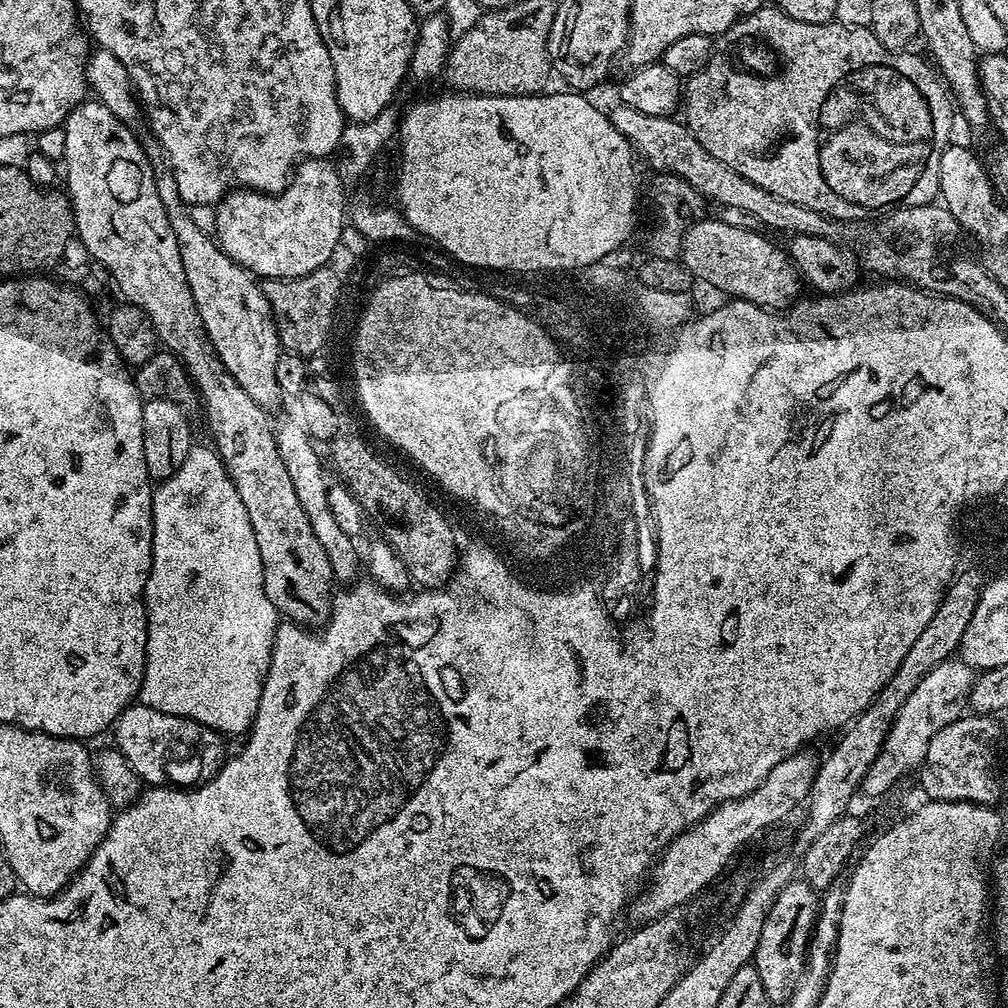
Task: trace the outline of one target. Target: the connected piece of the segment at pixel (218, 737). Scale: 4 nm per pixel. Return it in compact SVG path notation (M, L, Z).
M134 702L120 712L118 719L112 727L114 734L113 743L124 756L125 761L130 765L140 780L151 787L161 787L166 781L166 761L169 752L178 742L178 738L187 745L195 748L201 759L201 781L210 780L216 774L216 770L224 764L228 758L224 746L223 735L198 723L194 719L180 715L166 714L164 711L154 710L145 704Z

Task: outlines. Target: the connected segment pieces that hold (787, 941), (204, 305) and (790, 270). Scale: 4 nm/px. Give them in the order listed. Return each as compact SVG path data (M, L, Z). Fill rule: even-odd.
M803 878L791 880L774 898L770 914L766 914L766 924L762 926L762 938L758 938L758 950L754 963L762 977L766 998L773 1006L787 1005L794 986L804 969L804 959L808 957L808 940L812 937L812 927L820 912L821 897L817 889L811 888Z
M171 170L157 171L155 177L158 196L162 198L170 226L178 238L186 280L190 282L194 302L214 350L238 386L242 386L242 390L246 390L254 402L263 408L275 410L282 401L276 377L282 349L280 335L276 332L276 321L272 318L270 302L266 302L263 287L256 276L233 261L211 235L208 237L196 225L195 218L188 213L191 212L189 205L184 203L178 192L176 173Z
M697 219L684 236L682 261L698 279L725 292L725 297L749 300L769 310L779 309L780 292L784 296L795 294L798 272L787 251L767 240L763 231L760 232L751 232L724 220Z

